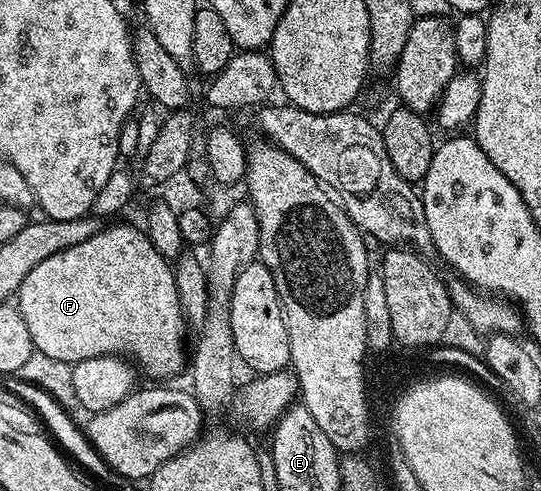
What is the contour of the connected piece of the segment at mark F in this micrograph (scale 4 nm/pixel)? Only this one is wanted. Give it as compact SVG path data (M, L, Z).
M127 223L104 226L89 241L81 241L81 245L41 261L19 287L17 306L25 317L25 325L29 325L35 349L72 365L89 357L118 355L133 361L142 374L144 371L151 378L148 380L171 381L182 367L184 370L189 359L189 328L181 313L172 264L157 251L146 230L138 231Z

